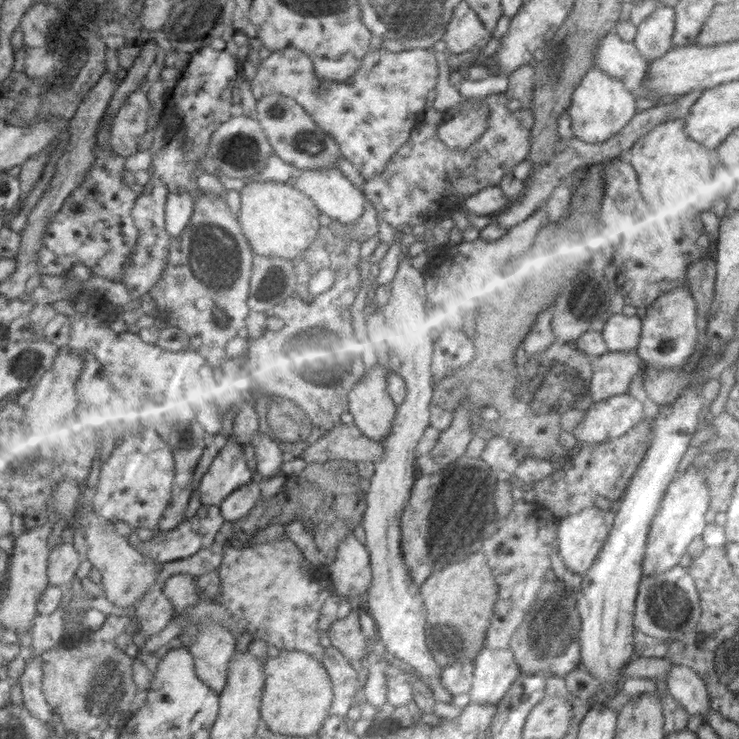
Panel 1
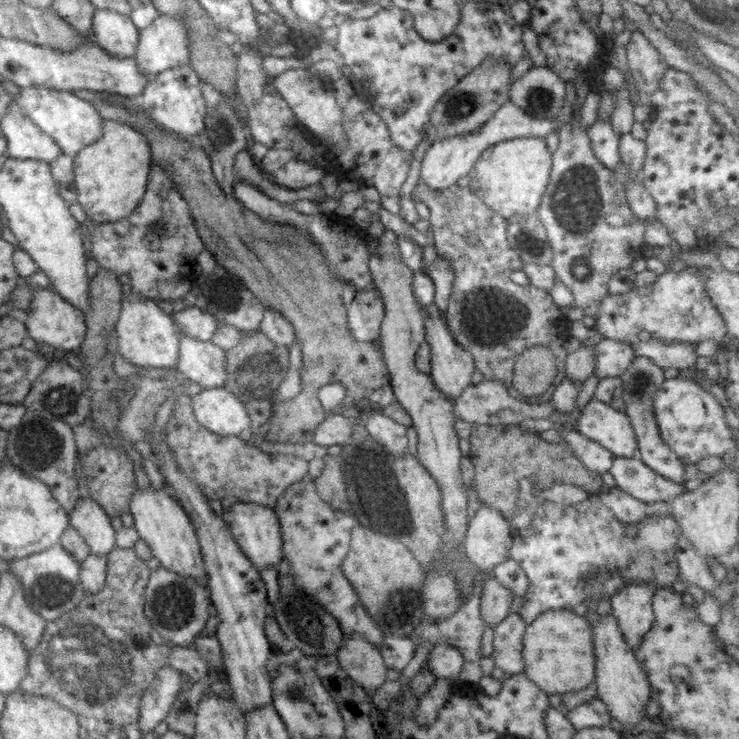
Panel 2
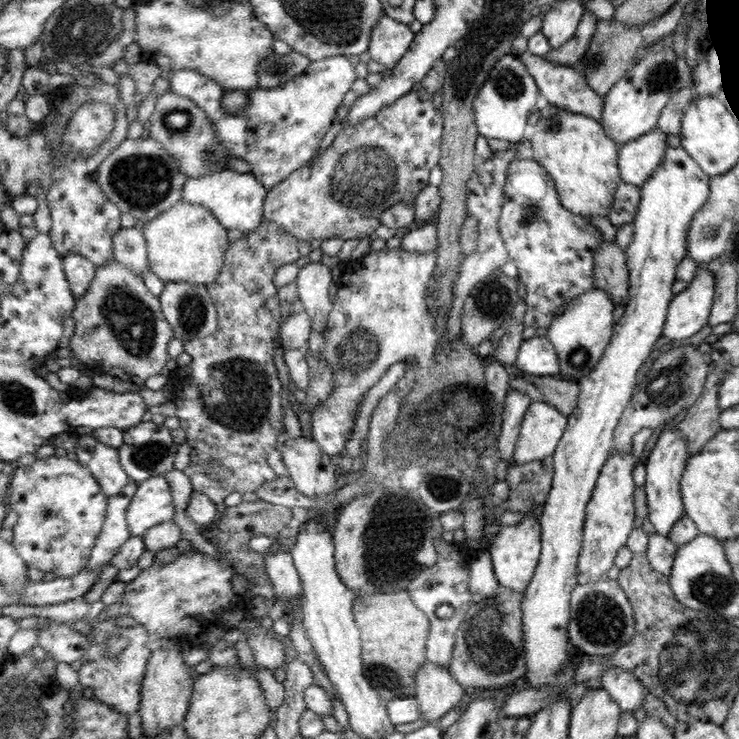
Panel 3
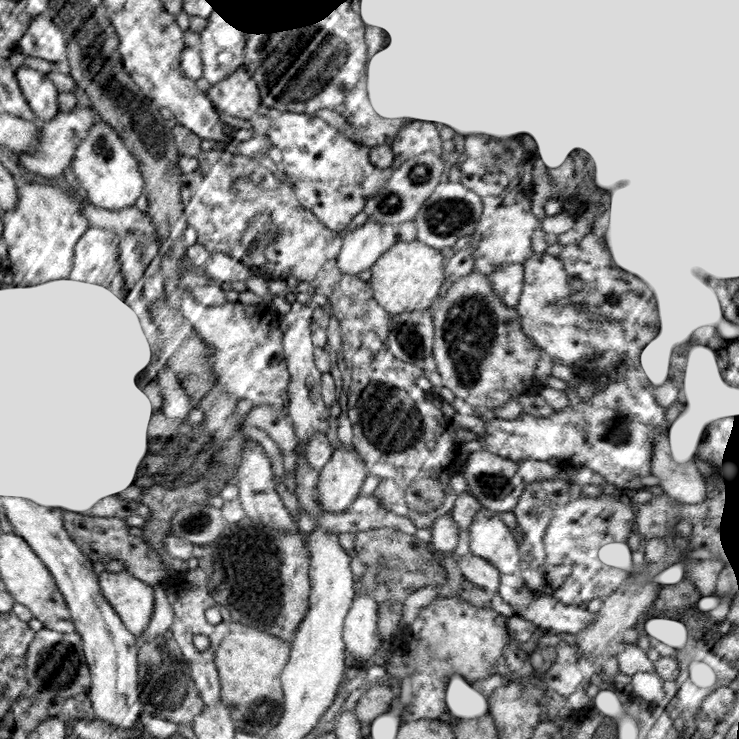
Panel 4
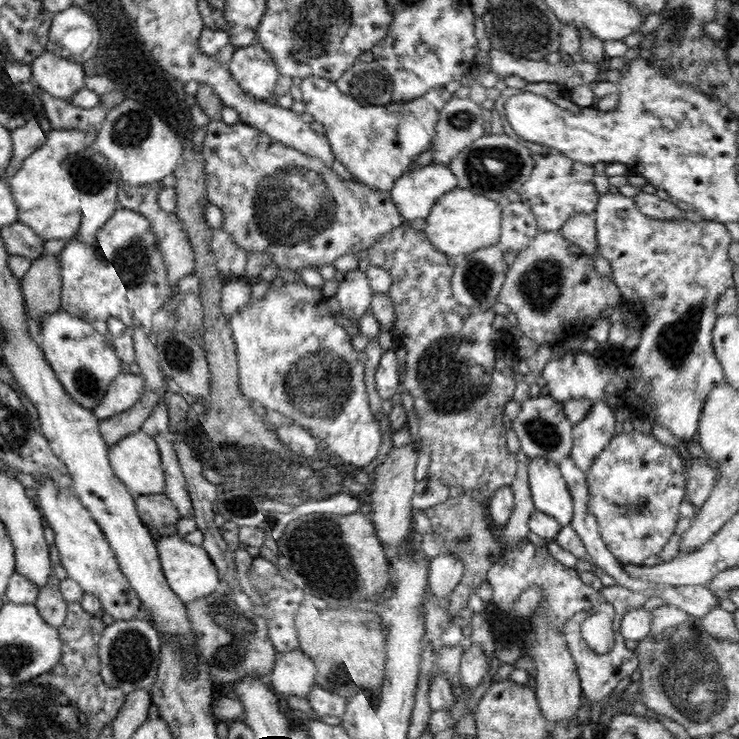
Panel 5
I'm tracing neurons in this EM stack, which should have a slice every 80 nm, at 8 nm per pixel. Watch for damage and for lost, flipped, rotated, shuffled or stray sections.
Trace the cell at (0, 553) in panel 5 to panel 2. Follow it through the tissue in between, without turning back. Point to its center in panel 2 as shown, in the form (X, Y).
(15, 516)

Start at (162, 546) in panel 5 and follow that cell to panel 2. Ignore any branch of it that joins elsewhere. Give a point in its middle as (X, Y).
(255, 529)

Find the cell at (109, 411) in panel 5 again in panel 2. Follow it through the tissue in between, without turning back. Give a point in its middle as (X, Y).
(195, 323)

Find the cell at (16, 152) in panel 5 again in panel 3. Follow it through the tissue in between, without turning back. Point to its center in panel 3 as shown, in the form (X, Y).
(560, 85)

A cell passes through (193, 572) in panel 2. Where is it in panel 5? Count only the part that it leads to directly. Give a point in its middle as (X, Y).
(90, 561)

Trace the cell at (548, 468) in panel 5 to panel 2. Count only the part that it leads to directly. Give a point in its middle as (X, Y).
(601, 424)

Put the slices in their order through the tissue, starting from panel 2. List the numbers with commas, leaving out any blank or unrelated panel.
2, 1, 4, 3, 5

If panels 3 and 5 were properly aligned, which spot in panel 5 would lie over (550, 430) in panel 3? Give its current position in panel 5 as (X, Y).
(131, 468)

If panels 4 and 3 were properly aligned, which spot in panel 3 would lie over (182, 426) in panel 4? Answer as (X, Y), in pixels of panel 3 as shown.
(442, 378)

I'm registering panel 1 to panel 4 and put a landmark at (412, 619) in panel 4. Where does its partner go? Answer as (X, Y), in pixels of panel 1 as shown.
(305, 548)

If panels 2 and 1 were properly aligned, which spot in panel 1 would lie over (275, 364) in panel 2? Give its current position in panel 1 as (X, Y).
(543, 381)

